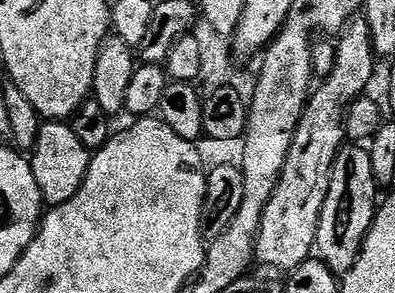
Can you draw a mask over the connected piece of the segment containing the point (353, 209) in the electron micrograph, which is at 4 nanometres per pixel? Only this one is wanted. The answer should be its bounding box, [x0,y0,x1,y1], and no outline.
[316,144,378,276]

